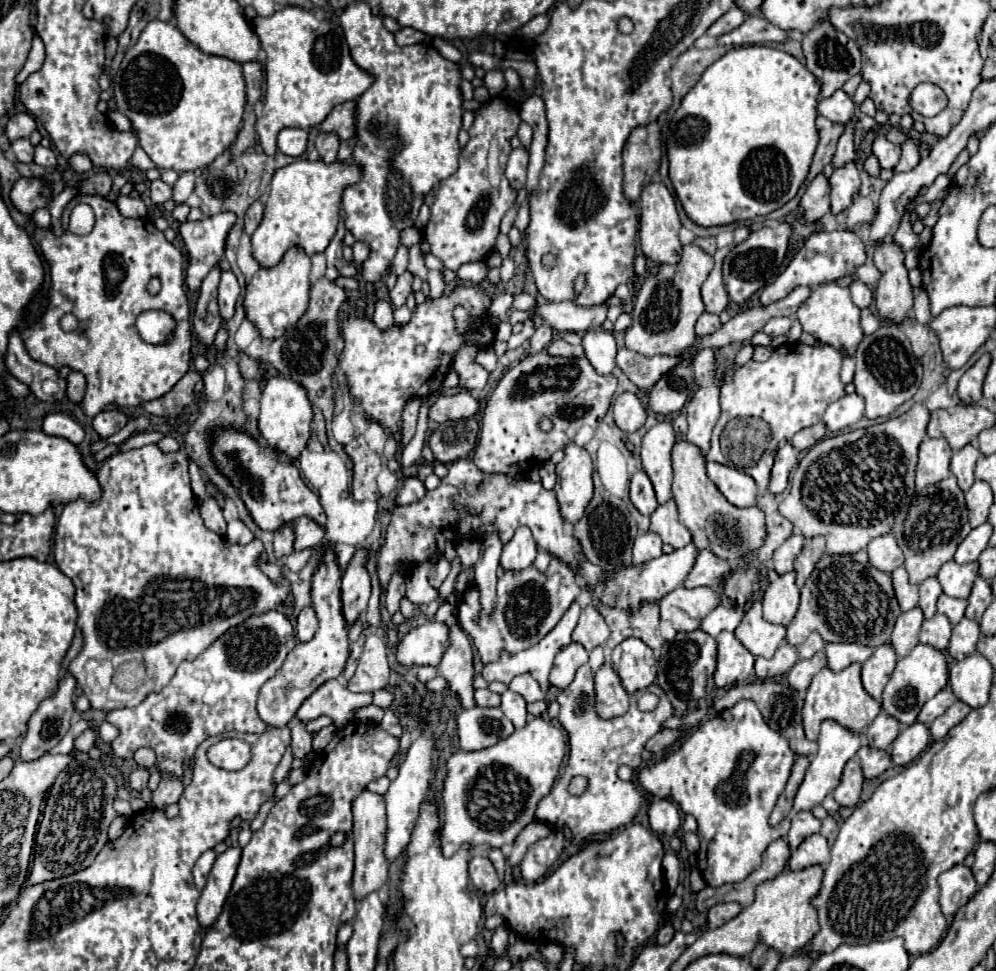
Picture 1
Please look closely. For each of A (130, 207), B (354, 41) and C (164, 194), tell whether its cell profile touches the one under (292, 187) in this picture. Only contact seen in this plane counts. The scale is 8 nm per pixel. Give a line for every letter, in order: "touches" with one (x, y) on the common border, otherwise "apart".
A: apart
B: touches (351, 185)
C: apart

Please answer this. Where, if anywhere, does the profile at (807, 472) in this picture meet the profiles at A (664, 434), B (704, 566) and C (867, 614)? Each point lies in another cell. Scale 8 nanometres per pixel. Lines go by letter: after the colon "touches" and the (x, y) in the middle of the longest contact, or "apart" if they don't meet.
A: apart
B: apart
C: touches (845, 553)

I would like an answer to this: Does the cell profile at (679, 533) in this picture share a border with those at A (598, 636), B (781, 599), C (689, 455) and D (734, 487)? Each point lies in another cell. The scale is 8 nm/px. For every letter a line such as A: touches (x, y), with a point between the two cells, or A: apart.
A: apart
B: apart
C: touches (681, 520)
D: apart

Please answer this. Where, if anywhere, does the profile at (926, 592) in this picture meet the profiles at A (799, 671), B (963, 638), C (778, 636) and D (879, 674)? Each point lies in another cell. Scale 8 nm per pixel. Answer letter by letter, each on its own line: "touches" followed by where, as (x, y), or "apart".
A: apart
B: apart
C: apart
D: apart

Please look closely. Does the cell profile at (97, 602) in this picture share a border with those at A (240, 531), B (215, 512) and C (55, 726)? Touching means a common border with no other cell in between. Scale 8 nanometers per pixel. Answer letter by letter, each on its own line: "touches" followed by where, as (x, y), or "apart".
A: touches (237, 543)
B: touches (206, 526)
C: touches (74, 677)

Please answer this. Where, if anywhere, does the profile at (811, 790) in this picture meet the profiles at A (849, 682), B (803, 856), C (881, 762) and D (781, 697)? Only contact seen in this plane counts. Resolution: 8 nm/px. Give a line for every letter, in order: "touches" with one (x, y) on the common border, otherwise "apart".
A: touches (838, 723)
B: apart
C: touches (858, 749)
D: touches (816, 750)

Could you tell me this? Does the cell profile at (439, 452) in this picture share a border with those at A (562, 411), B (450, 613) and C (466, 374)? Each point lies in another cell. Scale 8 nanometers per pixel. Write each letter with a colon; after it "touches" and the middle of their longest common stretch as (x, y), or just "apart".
A: touches (477, 438)
B: apart
C: apart

